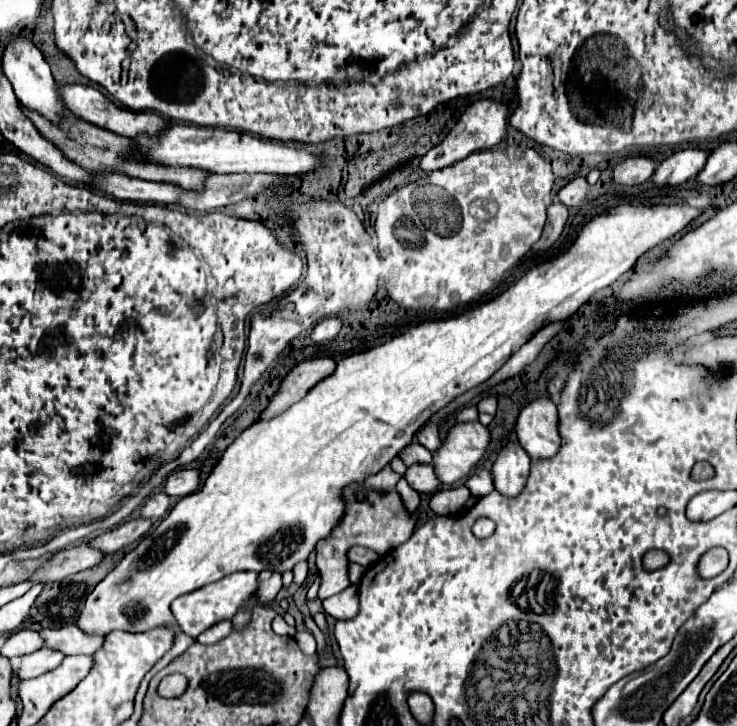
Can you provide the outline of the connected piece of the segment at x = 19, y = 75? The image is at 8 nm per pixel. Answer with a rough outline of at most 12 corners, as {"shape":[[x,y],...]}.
{"shape":[[14,36],[2,68],[26,108],[60,122],[66,106],[42,52]]}

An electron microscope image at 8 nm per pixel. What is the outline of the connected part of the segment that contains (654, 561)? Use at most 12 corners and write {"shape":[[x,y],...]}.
{"shape":[[660,550],[644,556],[646,570],[658,570],[670,562],[670,556]]}

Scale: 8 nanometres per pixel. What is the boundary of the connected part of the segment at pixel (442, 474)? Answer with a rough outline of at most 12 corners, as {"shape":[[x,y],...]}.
{"shape":[[454,424],[434,452],[442,484],[464,480],[484,456],[490,432]]}

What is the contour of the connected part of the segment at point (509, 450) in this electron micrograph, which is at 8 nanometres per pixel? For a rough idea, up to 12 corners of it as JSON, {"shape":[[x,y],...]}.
{"shape":[[506,442],[492,466],[496,490],[518,496],[532,460]]}

